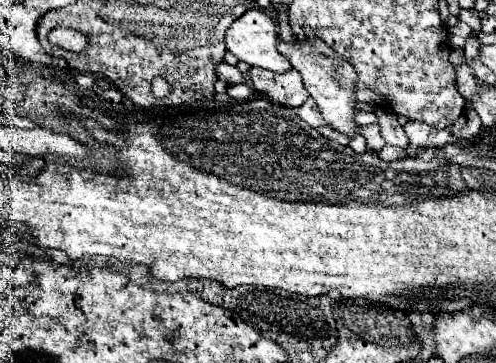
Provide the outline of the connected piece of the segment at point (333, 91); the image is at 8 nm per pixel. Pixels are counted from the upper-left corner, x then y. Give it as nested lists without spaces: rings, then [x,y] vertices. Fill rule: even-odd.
[[[280,40],[278,52],[284,58],[288,58],[292,68],[296,68],[302,74],[304,88],[316,100],[324,120],[328,124],[332,124],[342,134],[358,134],[358,128],[354,126],[354,108],[356,108],[356,102],[354,102],[354,78],[356,78],[354,68],[346,66],[344,62],[332,60],[332,58],[316,52],[312,42],[302,44],[302,42],[296,40],[296,44],[290,44],[290,42]]]

